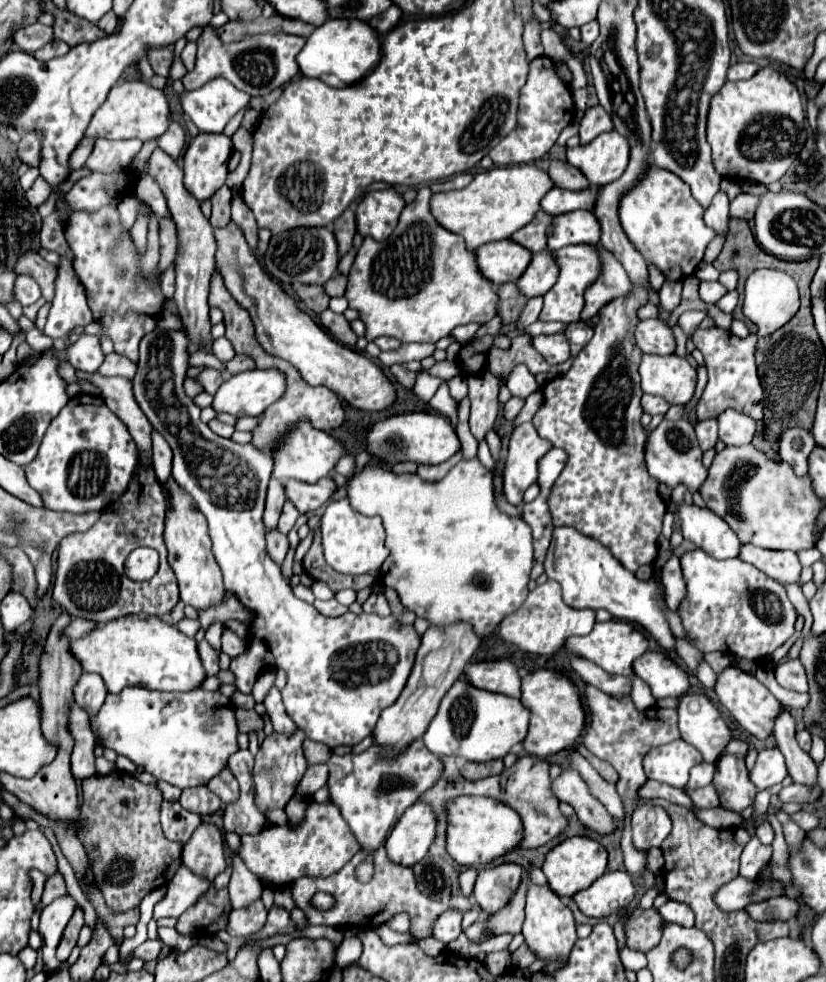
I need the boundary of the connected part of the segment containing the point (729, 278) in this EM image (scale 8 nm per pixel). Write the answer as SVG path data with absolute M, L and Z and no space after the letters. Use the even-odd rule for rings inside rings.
M728 269L724 273L720 273L720 279L718 279L724 287L728 287L728 291L734 291L736 289L736 283L738 283L738 271L736 269Z

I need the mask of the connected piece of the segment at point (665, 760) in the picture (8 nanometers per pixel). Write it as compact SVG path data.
M676 739L652 749L644 757L644 771L648 779L684 789L690 769L698 763L702 763L702 755L698 753L698 749L684 743L682 739Z

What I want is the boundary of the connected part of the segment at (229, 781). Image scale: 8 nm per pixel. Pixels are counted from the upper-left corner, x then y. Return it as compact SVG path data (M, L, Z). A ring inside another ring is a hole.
M224 767L218 775L214 775L208 781L208 789L214 791L214 793L218 793L218 797L222 799L224 805L228 805L230 801L236 801L238 799L238 781L230 773L228 767Z

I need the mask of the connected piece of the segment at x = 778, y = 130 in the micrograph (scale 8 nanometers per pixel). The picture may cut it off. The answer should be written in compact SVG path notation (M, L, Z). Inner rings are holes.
M760 69L754 77L746 81L736 83L726 81L722 89L712 97L706 123L706 139L712 147L712 163L722 177L768 185L772 181L778 181L794 163L796 155L800 153L806 141L806 133L802 129L804 129L804 113L796 85L778 71Z

